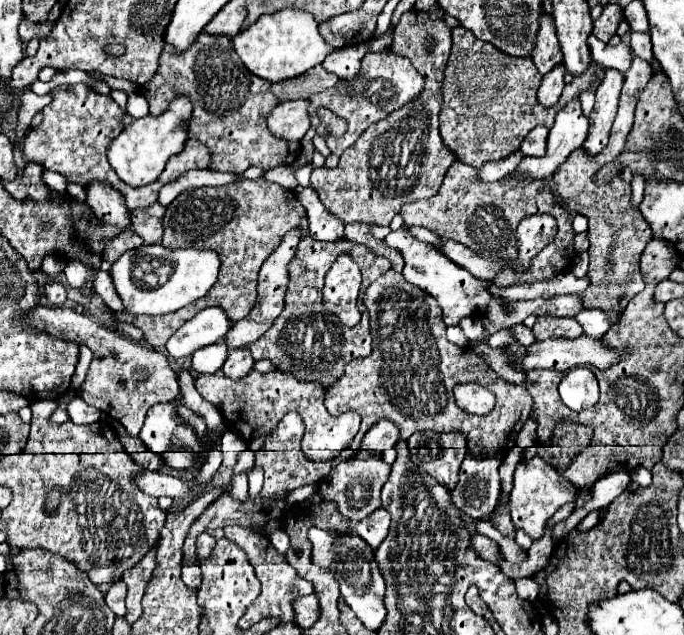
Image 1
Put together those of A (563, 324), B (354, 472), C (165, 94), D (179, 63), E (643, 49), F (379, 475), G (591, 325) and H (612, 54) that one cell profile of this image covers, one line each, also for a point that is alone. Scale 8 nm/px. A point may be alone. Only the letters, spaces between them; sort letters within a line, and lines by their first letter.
A
B F
C D
E
G
H

